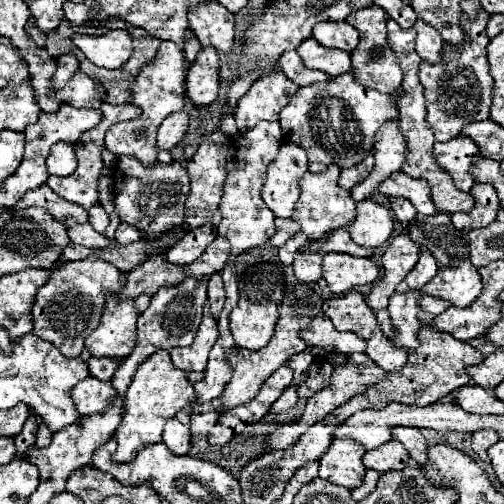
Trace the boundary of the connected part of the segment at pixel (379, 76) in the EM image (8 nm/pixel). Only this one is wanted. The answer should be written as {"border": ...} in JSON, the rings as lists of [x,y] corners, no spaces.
{"border":[[[380,6],[362,8],[358,12],[352,12],[346,18],[346,22],[352,24],[360,32],[358,48],[350,54],[352,56],[352,72],[354,72],[354,78],[362,86],[366,86],[366,88],[374,88],[378,92],[390,94],[394,88],[398,88],[402,84],[402,70],[400,70],[400,64],[398,64],[398,56],[394,56],[394,50],[390,50],[390,46],[388,46],[386,20],[388,20],[388,14]]]}

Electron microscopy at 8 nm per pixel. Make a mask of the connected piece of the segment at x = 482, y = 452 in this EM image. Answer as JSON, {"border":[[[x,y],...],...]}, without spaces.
{"border":[[[478,430],[478,432],[474,432],[474,436],[472,436],[472,450],[484,460],[484,462],[488,462],[490,458],[488,458],[488,448],[492,446],[492,444],[496,444],[500,438],[496,436],[496,432],[494,430]]]}

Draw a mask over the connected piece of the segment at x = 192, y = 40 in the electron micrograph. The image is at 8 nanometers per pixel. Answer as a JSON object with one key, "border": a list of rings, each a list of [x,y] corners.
{"border":[[[190,32],[186,34],[186,48],[184,48],[184,52],[186,52],[186,58],[190,60],[190,62],[194,62],[194,58],[196,58],[196,54],[200,52],[200,44],[198,44],[198,40],[196,40],[196,36],[192,36]]]}

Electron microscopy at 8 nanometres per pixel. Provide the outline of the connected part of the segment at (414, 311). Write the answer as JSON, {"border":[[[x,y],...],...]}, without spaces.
{"border":[[[394,292],[388,304],[388,312],[392,316],[392,322],[398,330],[398,336],[392,338],[396,346],[406,346],[406,348],[416,348],[418,346],[418,332],[424,328],[424,324],[418,320],[418,314],[424,310],[420,308],[418,300],[424,292]]]}

